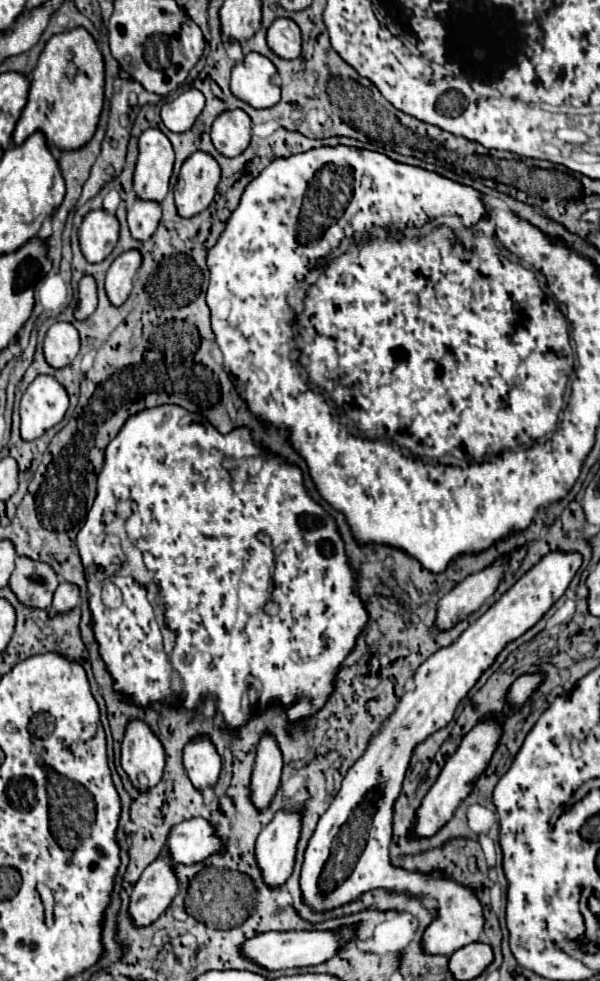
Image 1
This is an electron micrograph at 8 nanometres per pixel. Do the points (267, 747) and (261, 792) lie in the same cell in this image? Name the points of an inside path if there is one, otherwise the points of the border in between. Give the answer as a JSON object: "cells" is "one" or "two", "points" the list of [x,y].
{"cells":"one","points":[[265,770]]}

